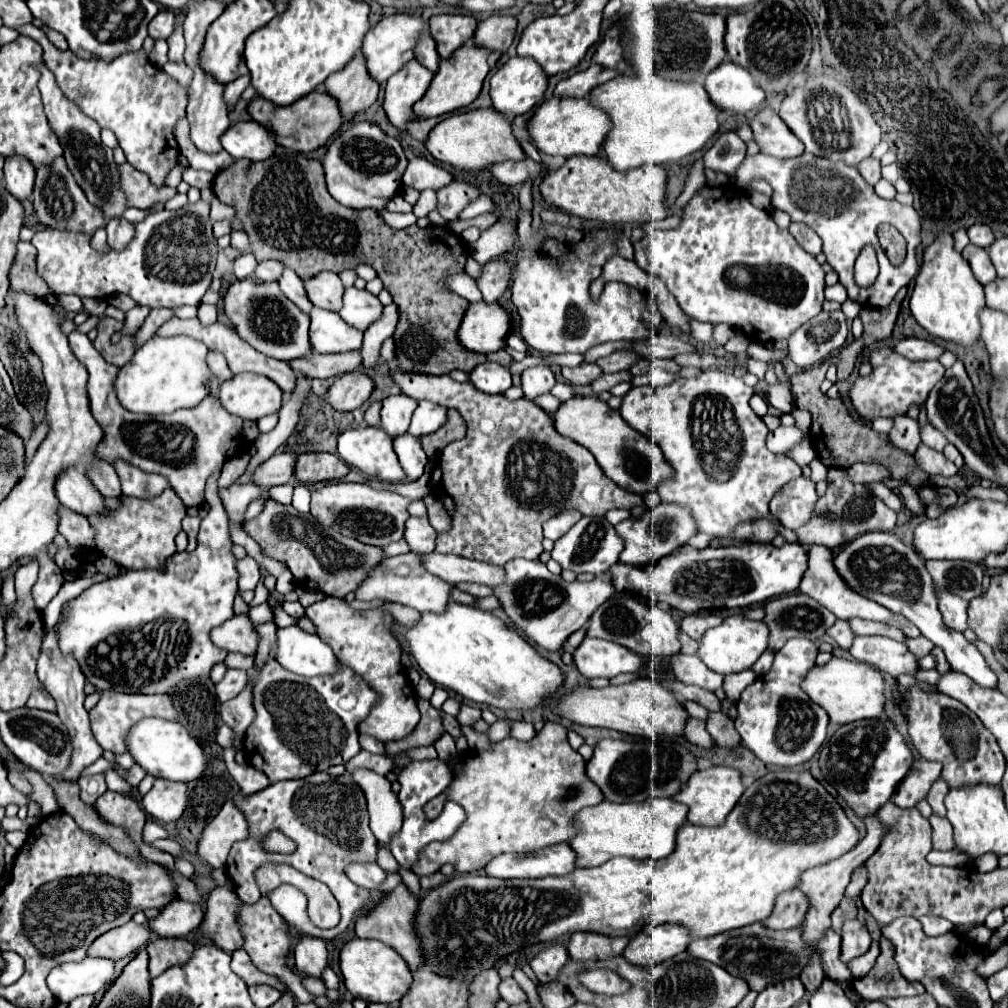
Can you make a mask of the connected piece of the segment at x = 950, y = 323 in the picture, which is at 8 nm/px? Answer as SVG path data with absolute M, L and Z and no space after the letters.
M943 232L943 236L937 236L927 248L923 248L921 268L915 278L915 288L911 294L913 318L933 336L971 346L979 340L981 334L977 314L983 308L983 304L985 304L983 286L975 280L961 252L955 250L953 236L949 232Z

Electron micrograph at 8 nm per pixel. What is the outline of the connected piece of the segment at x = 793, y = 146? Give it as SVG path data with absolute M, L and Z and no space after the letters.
M761 108L751 120L753 140L759 144L763 154L775 158L795 158L803 154L803 142L783 124L773 108Z

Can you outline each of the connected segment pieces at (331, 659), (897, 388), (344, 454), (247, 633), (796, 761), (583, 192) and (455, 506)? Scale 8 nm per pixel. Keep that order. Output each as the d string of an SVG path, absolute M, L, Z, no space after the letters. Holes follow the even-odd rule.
M297 626L277 630L275 660L289 672L307 678L329 676L339 668L333 650L317 634L307 634Z
M893 346L875 348L869 354L869 362L873 366L871 374L869 376L857 376L851 390L849 390L853 410L865 422L871 422L877 416L895 418L895 416L907 414L909 406L913 406L913 404L921 406L927 400L931 388L943 378L943 372L945 372L941 362L937 362L937 360L911 362L905 356L899 356Z
M377 426L349 428L339 436L339 456L347 466L361 470L369 478L401 482L405 472L395 456L393 438Z
M233 616L225 624L211 630L211 642L227 652L241 652L245 656L255 654L257 634L251 626L249 616Z
M807 638L789 640L775 654L771 670L747 686L737 702L739 714L735 730L739 732L743 744L765 764L787 768L799 766L811 760L825 742L829 716L801 690L801 680L815 666L817 652L819 648Z
M573 156L561 168L549 172L539 186L543 200L565 214L603 224L659 222L667 216L665 206L665 170L661 166L641 166L617 172L603 156Z
M391 370L391 380L401 388L403 394L415 398L415 400L431 400L439 402L441 406L455 408L465 424L467 424L467 436L459 442L451 442L443 454L439 456L439 464L431 474L431 486L437 498L443 500L445 510L453 518L453 526L449 532L437 536L437 548L439 554L455 554L471 560L481 560L495 566L505 566L505 562L513 558L527 558L535 560L543 552L543 522L555 516L557 512L565 508L575 508L583 516L605 516L611 508L633 508L637 504L643 504L643 496L627 492L613 484L609 480L599 464L595 462L593 454L579 446L577 442L563 438L553 428L553 420L547 412L543 412L539 406L535 406L531 400L521 398L509 402L501 394L491 396L475 390L469 382L455 382L449 376L423 376L413 372L397 372ZM511 414L511 420L507 422L507 430L491 428L487 432L481 432L479 426L485 420L495 420L497 424Z

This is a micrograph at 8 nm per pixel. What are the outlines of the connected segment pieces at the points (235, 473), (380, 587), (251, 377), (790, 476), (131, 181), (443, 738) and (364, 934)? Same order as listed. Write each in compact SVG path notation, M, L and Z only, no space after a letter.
M239 454L239 456L235 456L235 458L229 460L227 464L223 464L221 478L219 478L219 486L221 486L221 488L231 486L231 484L233 484L245 470L247 470L247 454Z
M403 554L403 556L393 556L385 558L375 570L369 574L369 578L363 582L363 586L357 590L357 600L389 600L389 602L399 602L405 606L411 606L419 612L443 612L447 604L451 602L451 590L453 586L447 584L445 580L439 580L439 576L427 572L423 568L423 558L419 554Z
M235 374L221 384L221 406L243 420L259 420L281 408L281 388L259 374Z
M707 370L699 378L679 378L663 388L631 388L621 404L621 416L641 434L645 434L647 424L649 438L673 468L673 474L657 488L661 500L689 506L693 510L699 532L705 532L713 538L729 538L735 526L741 522L767 518L769 502L775 492L801 476L801 468L791 458L785 454L773 454L765 448L765 436L769 430L763 420L749 408L749 398L753 394L755 388L745 386L741 378L721 370Z
M131 164L119 166L119 182L125 190L125 196L129 202L133 202L133 208L149 210L155 202L167 202L175 196L175 188L155 188L147 174L135 170Z
M443 732L437 740L435 740L435 750L437 750L437 754L439 754L439 760L449 760L451 756L455 756L455 740L447 734L447 732Z
M399 884L391 892L385 892L381 902L373 910L369 910L369 914L363 914L363 918L357 920L355 932L359 938L379 940L379 942L391 946L409 964L411 970L417 970L423 964L423 958L421 958L419 938L415 936L415 930L413 930L413 918L415 918L415 910L417 910L415 906L417 906L415 896L409 892L409 888L405 884Z

